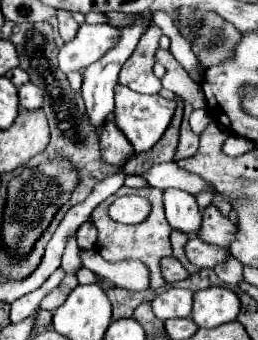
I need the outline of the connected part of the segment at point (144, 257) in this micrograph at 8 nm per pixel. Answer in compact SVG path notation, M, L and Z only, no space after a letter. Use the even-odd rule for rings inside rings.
M121 187L117 191L117 195L111 195L111 199L105 199L103 203L99 203L99 207L93 209L91 213L91 219L95 221L97 225L97 231L99 231L99 239L97 239L97 247L99 247L99 255L109 261L109 263L119 263L119 261L129 261L129 259L137 259L141 263L145 263L149 267L149 273L151 273L151 289L159 289L165 285L163 277L161 277L161 271L159 271L159 261L167 255L171 255L171 243L169 243L169 233L171 233L171 227L165 219L165 213L163 213L163 201L161 201L161 191L159 189L129 189L129 187ZM123 195L139 195L139 197L145 197L149 203L151 203L151 213L145 221L137 223L137 225L125 225L125 223L119 223L119 221L113 221L109 217L109 205L117 199L117 197L123 197Z

